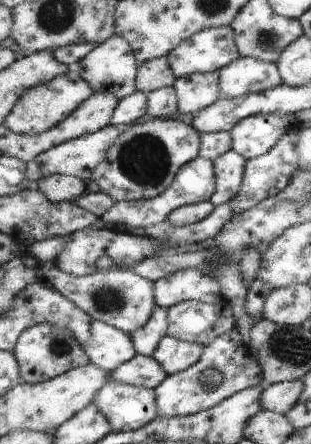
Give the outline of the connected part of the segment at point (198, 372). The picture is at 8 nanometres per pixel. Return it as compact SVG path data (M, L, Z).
M236 328L213 339L211 344L206 346L202 361L186 371L169 376L155 391L159 417L171 419L171 417L187 417L210 411L223 404L229 397L261 385L264 380L264 370L260 361L255 359L251 345L247 345L247 341Z

